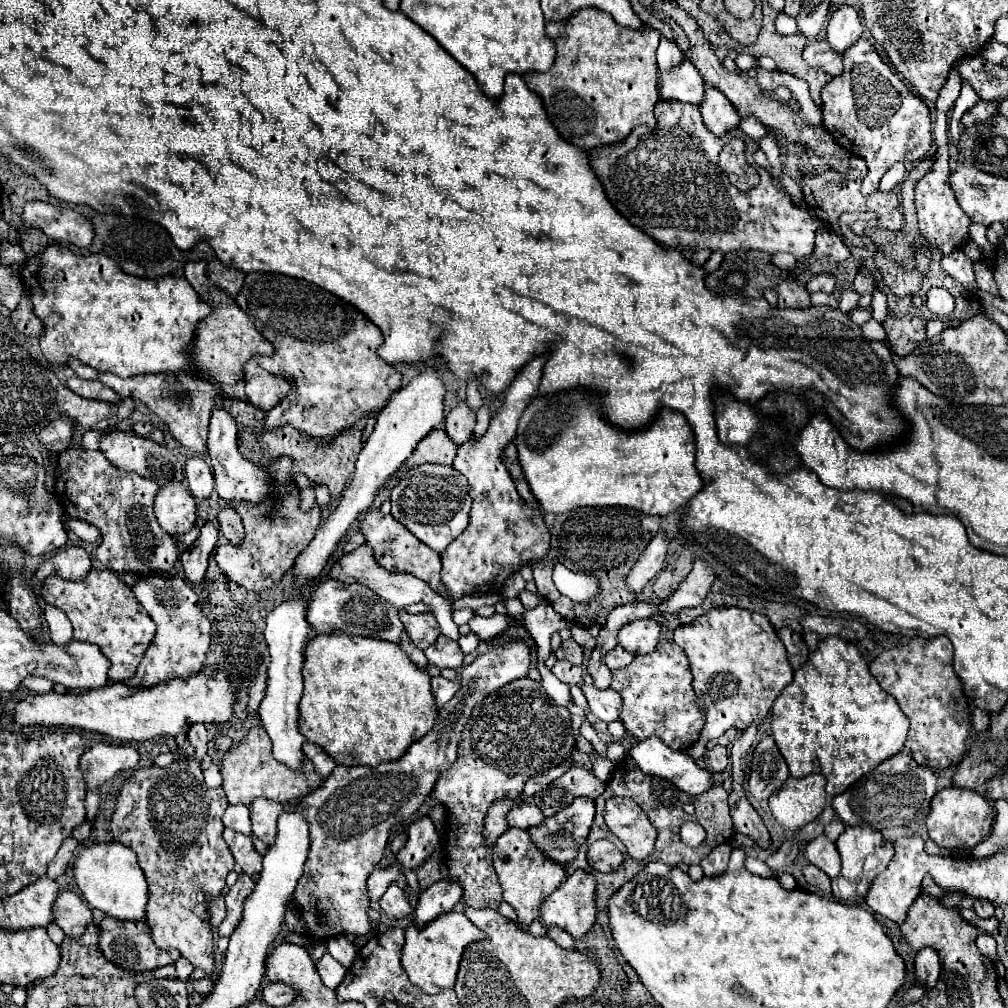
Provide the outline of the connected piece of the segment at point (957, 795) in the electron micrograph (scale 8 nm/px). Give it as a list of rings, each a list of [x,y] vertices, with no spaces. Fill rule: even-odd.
[[[946,788],[932,798],[926,828],[928,836],[942,848],[974,848],[978,842],[990,836],[992,822],[994,822],[994,810],[990,808],[984,796],[980,796],[974,790]]]

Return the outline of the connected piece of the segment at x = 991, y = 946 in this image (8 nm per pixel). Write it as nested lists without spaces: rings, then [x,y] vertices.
[[[982,932],[982,934],[978,936],[976,944],[978,944],[978,950],[980,950],[984,956],[988,956],[990,960],[996,960],[996,940],[994,940],[990,934]]]

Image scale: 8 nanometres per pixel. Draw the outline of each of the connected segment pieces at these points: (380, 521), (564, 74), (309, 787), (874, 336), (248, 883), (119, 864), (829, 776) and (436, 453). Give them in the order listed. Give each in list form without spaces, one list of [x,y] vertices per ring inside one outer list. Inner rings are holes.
[[[372,508],[372,510],[368,510],[368,512],[362,516],[360,532],[362,532],[364,538],[366,538],[366,544],[372,548],[376,562],[378,562],[384,570],[388,570],[388,572],[412,574],[412,576],[424,580],[436,594],[440,594],[440,596],[444,596],[444,598],[450,600],[448,588],[446,588],[446,584],[444,584],[442,578],[440,578],[440,570],[442,570],[440,554],[434,552],[432,548],[424,546],[424,544],[422,544],[414,534],[410,534],[398,520],[394,520],[390,514],[384,516],[378,508]]]
[[[582,8],[568,20],[546,22],[546,34],[556,42],[556,62],[548,72],[524,74],[524,80],[544,100],[548,118],[564,140],[592,150],[624,140],[636,126],[656,126],[658,30],[624,28],[606,12]]]
[[[254,726],[236,746],[232,746],[222,760],[222,778],[224,778],[224,792],[230,804],[244,804],[250,806],[254,796],[264,796],[268,800],[286,804],[292,800],[300,800],[302,796],[308,796],[310,792],[314,792],[316,788],[320,788],[320,784],[324,782],[324,778],[320,778],[314,772],[314,764],[306,758],[302,762],[304,766],[300,770],[292,770],[284,764],[280,764],[274,756],[272,756],[272,746],[268,740],[268,734],[264,732],[262,726]]]
[[[868,320],[868,324],[862,326],[862,332],[870,340],[882,340],[884,342],[884,328],[880,328],[880,324],[876,320]]]
[[[240,874],[236,880],[236,884],[228,890],[228,894],[226,894],[228,914],[226,914],[226,918],[222,920],[222,924],[218,926],[218,934],[220,934],[220,936],[230,936],[230,932],[234,930],[234,926],[236,926],[238,920],[242,918],[244,900],[252,894],[254,887],[254,882],[250,880],[250,876]]]
[[[114,840],[86,844],[72,862],[72,870],[78,890],[90,908],[98,908],[118,920],[142,920],[146,916],[148,884],[144,880],[144,872],[138,866],[134,850],[128,846]]]
[[[840,636],[822,638],[818,648],[808,654],[808,660],[794,670],[794,680],[780,692],[772,706],[770,726],[776,746],[788,762],[790,776],[804,778],[808,774],[824,774],[830,798],[838,796],[860,776],[900,752],[908,734],[908,718],[902,714],[896,700],[880,688],[858,648]]]
[[[432,430],[410,454],[410,458],[406,460],[406,464],[402,464],[402,468],[392,474],[394,480],[402,480],[406,476],[406,472],[410,468],[416,468],[420,464],[432,462],[432,464],[452,464],[454,456],[456,456],[458,446],[452,444],[452,440],[448,440],[448,434],[444,430]]]

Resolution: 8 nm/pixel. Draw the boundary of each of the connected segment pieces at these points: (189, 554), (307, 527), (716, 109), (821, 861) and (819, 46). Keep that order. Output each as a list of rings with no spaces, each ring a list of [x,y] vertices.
[[[204,524],[200,528],[200,536],[194,542],[194,546],[186,548],[184,554],[180,556],[184,574],[192,584],[202,582],[202,578],[206,574],[206,568],[208,568],[208,558],[210,558],[214,546],[216,546],[216,540],[218,540],[218,532],[212,526]]]
[[[298,490],[290,498],[282,498],[278,494],[270,494],[264,504],[252,506],[252,504],[234,504],[236,512],[242,516],[246,538],[240,548],[232,544],[224,544],[216,548],[216,562],[220,570],[236,584],[244,586],[252,592],[262,592],[270,586],[274,586],[288,568],[292,568],[294,558],[312,542],[316,528],[320,524],[320,508],[314,506],[308,512],[302,512],[298,508]]]
[[[704,84],[704,100],[700,104],[700,114],[704,124],[712,134],[723,136],[729,130],[738,128],[740,116],[734,106],[722,96],[720,90]]]
[[[820,834],[812,842],[808,842],[808,846],[804,850],[804,858],[810,864],[824,870],[830,878],[836,878],[840,874],[840,854],[836,850],[836,844],[830,842],[824,834]]]
[[[814,40],[804,48],[804,60],[812,66],[820,66],[832,76],[838,76],[842,72],[842,54],[832,50],[832,46],[826,40]]]

